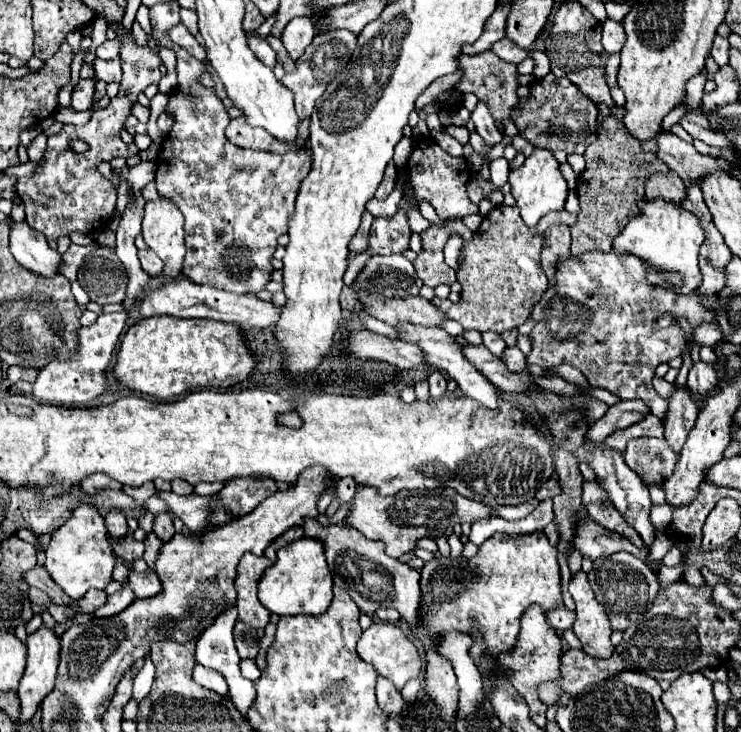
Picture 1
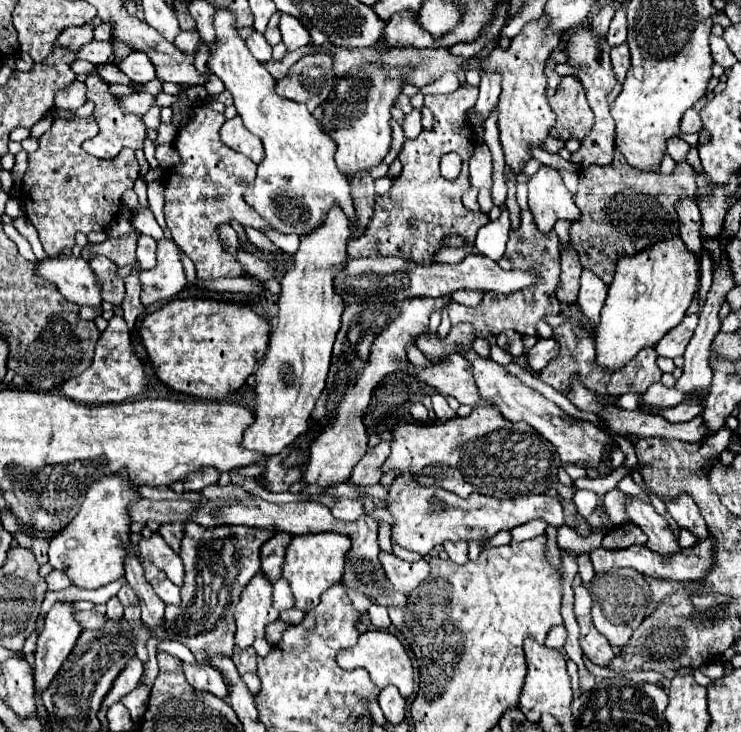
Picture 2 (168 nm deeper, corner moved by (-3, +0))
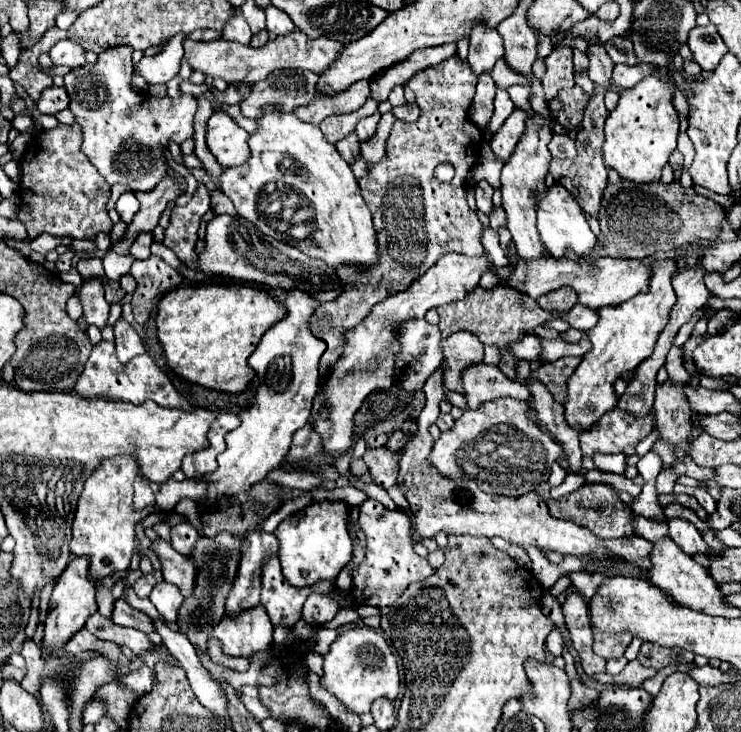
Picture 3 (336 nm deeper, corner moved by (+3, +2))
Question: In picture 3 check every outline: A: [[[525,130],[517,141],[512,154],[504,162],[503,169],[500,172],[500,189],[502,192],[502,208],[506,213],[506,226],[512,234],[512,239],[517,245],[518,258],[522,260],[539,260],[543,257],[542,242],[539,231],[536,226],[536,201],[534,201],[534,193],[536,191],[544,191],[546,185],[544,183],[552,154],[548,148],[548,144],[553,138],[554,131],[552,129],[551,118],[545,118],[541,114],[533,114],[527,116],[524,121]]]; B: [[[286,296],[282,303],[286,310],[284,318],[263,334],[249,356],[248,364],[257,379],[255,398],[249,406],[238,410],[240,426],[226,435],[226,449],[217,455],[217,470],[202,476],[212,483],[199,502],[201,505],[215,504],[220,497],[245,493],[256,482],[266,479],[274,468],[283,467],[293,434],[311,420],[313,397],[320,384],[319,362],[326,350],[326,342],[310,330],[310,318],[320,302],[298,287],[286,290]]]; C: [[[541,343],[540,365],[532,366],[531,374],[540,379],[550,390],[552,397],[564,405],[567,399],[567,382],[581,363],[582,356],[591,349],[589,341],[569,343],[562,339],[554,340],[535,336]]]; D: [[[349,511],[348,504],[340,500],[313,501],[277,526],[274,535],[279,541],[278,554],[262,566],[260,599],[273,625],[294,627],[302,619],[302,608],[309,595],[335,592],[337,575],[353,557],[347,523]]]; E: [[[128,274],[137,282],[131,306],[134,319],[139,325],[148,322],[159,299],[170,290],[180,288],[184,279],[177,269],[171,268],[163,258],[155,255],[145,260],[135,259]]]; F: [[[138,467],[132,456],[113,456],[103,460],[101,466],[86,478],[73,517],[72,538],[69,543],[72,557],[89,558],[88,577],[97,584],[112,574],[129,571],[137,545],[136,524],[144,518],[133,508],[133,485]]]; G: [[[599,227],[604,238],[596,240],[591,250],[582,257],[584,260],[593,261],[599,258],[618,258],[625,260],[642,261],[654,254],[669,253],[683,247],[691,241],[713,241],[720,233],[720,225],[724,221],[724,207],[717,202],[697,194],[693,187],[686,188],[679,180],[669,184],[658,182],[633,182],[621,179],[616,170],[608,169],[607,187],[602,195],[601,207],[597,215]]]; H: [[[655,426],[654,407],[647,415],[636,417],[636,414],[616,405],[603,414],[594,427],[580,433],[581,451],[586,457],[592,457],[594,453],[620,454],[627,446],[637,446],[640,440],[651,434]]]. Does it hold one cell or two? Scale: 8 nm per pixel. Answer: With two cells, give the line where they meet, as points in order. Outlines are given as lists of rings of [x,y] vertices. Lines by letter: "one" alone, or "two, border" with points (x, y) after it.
A: one
B: one
C: two, border (581, 357), (579, 355), (566, 355), (541, 363)
D: two, border (277, 556), (282, 574), (293, 586), (305, 587), (321, 580), (333, 583)
E: one
F: one
G: one
H: one

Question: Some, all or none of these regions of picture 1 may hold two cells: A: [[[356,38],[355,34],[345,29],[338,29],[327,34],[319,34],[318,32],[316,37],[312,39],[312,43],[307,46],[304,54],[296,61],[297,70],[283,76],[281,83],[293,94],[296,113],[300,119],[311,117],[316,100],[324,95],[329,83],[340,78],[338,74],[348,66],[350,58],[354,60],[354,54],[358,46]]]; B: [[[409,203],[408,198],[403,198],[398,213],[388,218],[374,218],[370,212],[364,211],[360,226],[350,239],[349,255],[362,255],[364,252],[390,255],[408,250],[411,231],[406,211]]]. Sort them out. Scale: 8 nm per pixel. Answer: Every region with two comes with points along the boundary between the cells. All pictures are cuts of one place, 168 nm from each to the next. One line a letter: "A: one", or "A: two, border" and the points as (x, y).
A: one
B: two, border (374, 218), (370, 226), (366, 251)

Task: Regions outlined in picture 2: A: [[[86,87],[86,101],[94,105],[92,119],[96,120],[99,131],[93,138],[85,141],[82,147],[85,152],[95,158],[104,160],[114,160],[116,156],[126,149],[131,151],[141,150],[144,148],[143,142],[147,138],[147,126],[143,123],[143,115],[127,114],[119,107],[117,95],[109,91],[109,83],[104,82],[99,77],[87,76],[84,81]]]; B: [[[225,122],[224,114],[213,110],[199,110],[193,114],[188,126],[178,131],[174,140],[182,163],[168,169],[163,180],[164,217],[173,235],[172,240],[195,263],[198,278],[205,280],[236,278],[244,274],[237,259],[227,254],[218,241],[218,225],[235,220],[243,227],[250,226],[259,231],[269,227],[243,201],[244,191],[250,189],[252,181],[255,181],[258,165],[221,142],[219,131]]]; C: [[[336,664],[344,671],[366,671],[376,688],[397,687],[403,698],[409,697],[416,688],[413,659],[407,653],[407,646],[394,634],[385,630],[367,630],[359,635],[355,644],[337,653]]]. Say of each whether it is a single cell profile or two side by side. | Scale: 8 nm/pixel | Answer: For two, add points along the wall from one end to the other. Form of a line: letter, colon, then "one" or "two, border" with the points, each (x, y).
A: one
B: one
C: one

